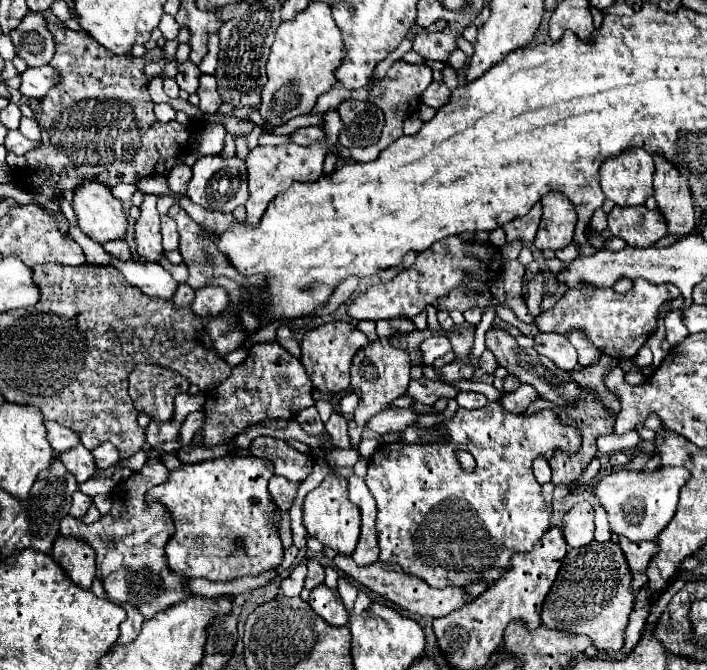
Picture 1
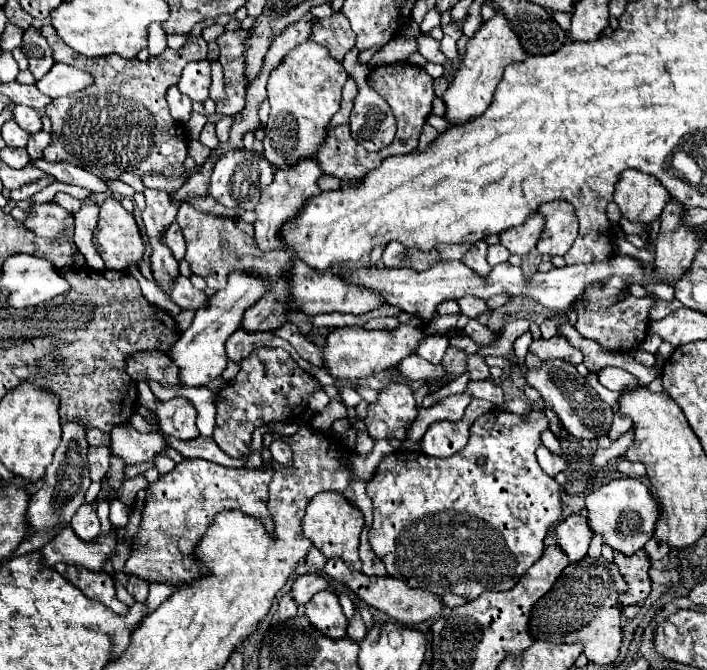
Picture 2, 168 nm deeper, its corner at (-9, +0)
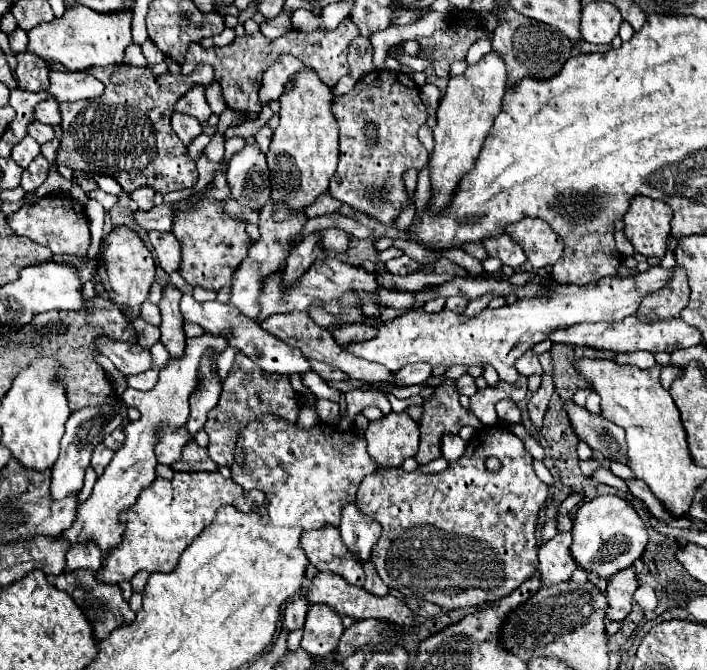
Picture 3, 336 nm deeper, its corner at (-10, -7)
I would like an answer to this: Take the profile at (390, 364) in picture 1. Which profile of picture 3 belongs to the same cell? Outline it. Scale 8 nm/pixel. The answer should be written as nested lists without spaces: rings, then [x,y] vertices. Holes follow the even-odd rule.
[[[387,413],[381,421],[369,423],[365,439],[377,471],[401,467],[407,457],[417,453],[419,427],[407,413]]]

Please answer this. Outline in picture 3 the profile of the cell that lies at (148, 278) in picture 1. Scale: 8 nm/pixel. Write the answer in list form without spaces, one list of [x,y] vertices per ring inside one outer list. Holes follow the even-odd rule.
[[[183,295],[183,299],[181,299],[181,313],[183,313],[183,317],[187,321],[201,325],[211,335],[227,335],[227,331],[231,331],[231,343],[229,345],[235,347],[245,357],[249,357],[263,371],[269,371],[269,373],[287,373],[287,375],[311,371],[309,361],[303,357],[303,353],[299,349],[287,347],[279,339],[271,337],[267,331],[263,331],[259,327],[257,321],[247,319],[243,313],[235,311],[235,307],[231,307],[231,305],[225,305],[225,303],[219,303],[219,301],[197,303],[195,299],[191,299],[191,295]]]

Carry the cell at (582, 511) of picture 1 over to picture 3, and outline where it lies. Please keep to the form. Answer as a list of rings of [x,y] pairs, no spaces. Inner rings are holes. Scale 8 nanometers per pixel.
[[[557,533],[551,541],[539,547],[537,575],[543,587],[551,587],[571,579],[577,565],[569,553],[569,545],[571,545],[571,533]]]

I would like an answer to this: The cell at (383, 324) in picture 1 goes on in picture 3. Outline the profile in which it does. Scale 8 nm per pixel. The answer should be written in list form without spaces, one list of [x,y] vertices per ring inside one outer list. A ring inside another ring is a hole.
[[[343,325],[343,327],[333,331],[333,339],[341,347],[347,345],[347,343],[353,343],[353,341],[371,339],[373,335],[375,335],[375,327],[367,327],[367,325]]]

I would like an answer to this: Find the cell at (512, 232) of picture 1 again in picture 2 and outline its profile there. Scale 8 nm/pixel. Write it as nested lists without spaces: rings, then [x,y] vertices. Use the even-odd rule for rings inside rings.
[[[534,212],[522,226],[514,226],[502,232],[500,244],[506,246],[512,254],[522,254],[522,256],[528,254],[538,244],[538,236],[542,234],[544,220],[546,218],[540,212]]]

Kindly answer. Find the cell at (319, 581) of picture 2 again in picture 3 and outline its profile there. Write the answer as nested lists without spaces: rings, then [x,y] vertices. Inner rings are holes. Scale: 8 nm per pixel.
[[[305,597],[287,603],[287,607],[285,607],[285,615],[283,615],[283,629],[285,629],[285,631],[301,629],[303,623],[305,623],[307,609],[309,609],[309,603],[307,603]]]

